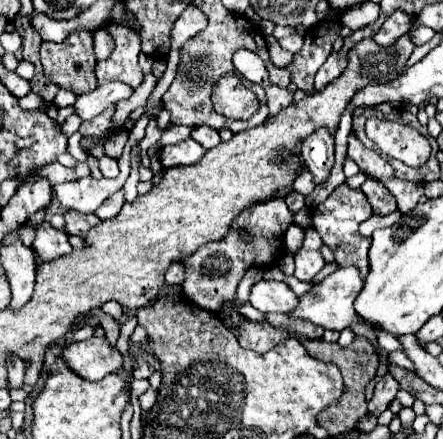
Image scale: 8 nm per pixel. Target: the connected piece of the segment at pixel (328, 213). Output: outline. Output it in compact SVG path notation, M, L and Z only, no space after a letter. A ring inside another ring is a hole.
M346 183L338 185L332 195L316 205L312 209L312 223L318 235L322 237L322 243L330 247L330 251L336 255L336 263L340 267L350 267L356 265L360 269L360 275L366 277L368 273L368 249L370 249L370 239L362 237L358 233L358 225L366 221L372 215L372 207L366 199L366 195L360 189L350 189Z

